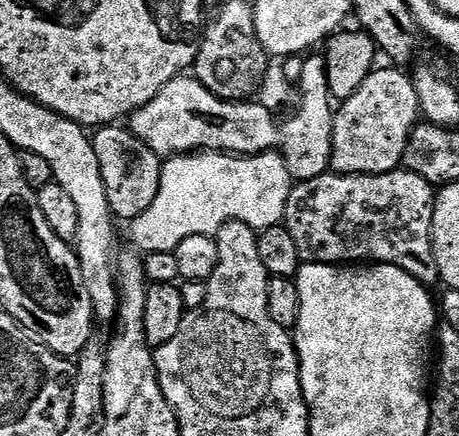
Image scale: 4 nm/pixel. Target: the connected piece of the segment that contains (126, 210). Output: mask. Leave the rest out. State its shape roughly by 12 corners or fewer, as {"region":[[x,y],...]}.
{"region":[[125,125],[91,138],[110,212],[132,221],[159,193],[162,156]]}

